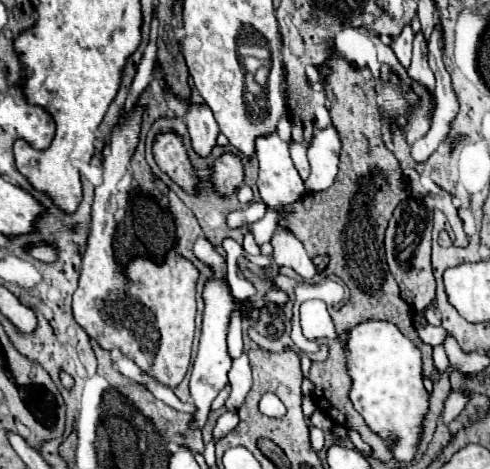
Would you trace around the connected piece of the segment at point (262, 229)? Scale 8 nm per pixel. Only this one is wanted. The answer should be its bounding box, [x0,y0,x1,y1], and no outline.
[250,209,278,245]

